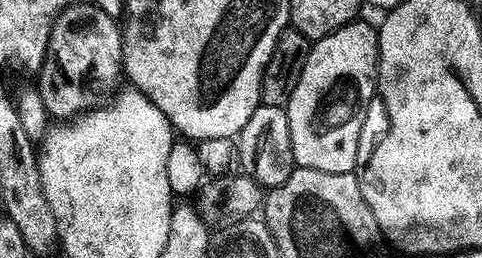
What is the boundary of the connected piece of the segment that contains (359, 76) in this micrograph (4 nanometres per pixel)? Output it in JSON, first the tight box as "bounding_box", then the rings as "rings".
{"bounding_box":[286,19,379,173],"rings":[[[363,19],[338,27],[338,31],[309,48],[306,67],[302,67],[298,87],[294,87],[294,95],[290,95],[286,106],[290,143],[299,168],[331,173],[350,173],[357,168],[364,120],[372,97],[374,101],[378,93],[376,67],[379,63],[377,30],[373,26],[371,29]]]}

